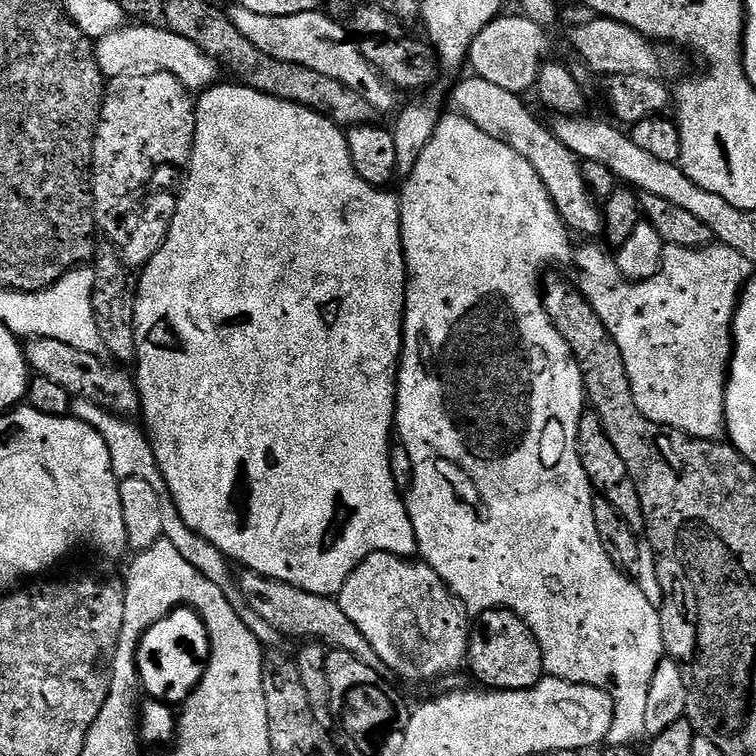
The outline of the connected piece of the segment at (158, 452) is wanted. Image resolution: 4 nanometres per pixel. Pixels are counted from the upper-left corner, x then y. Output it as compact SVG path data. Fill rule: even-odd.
M217 82L210 88L203 89L195 101L196 133L188 156L188 167L184 180L184 189L179 189L176 197L174 218L170 222L170 230L154 258L145 264L138 276L136 289L136 358L134 361L134 379L140 392L142 405L143 427L152 441L154 458L162 470L162 478L168 487L167 495L171 503L176 505L178 514L190 530L197 532L206 542L214 542L218 550L229 561L236 560L241 569L256 572L267 580L281 580L290 586L298 586L310 594L335 597L342 590L346 578L364 559L375 552L389 552L395 556L412 558L417 555L414 522L410 522L410 514L401 489L394 482L394 474L390 474L390 445L394 440L394 425L396 422L396 374L400 370L400 352L404 348L404 299L408 293L408 267L404 261L404 247L400 241L400 197L395 191L384 186L366 182L354 170L354 162L350 162L350 150L345 129L332 120L326 119L321 112L304 108L289 100L279 100L267 96L239 82L223 84Z

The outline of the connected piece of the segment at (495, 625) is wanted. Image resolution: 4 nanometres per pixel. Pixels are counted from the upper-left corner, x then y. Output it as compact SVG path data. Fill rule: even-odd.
M491 608L475 617L468 638L466 668L476 675L480 683L477 685L497 692L533 688L546 676L542 646L538 646L538 638L534 638L530 626L509 608Z

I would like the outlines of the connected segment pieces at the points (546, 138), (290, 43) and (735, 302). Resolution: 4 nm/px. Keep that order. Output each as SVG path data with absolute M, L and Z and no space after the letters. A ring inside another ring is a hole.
M472 74L469 77L469 80L462 81L453 90L451 111L455 115L465 116L483 132L503 140L534 166L565 228L582 236L599 237L604 231L604 218L597 201L586 186L584 169L578 157L566 146L562 146L562 142L558 142L551 127L547 123L543 124L520 101L523 99L517 93L502 90L502 86L494 86L494 82L486 82L478 75Z
M233 7L230 15L234 26L262 54L266 54L275 60L301 64L310 70L318 70L326 78L334 78L342 82L342 86L355 88L356 93L370 102L372 108L377 112L388 112L392 107L395 109L397 89L393 88L376 68L364 56L361 45L355 44L348 37L348 32L343 28L339 19L325 14L323 11L303 12L302 14L290 14L289 16L263 16L254 14L254 10Z
M719 242L707 248L668 246L664 262L648 280L625 282L618 278L616 262L600 248L584 248L576 256L576 264L584 272L600 272L608 283L608 308L616 312L616 324L608 324L611 336L626 362L630 374L634 402L650 422L670 426L695 440L714 440L726 432L726 390L732 363L732 320L740 305L740 294L745 284L753 279L754 266L738 250Z

